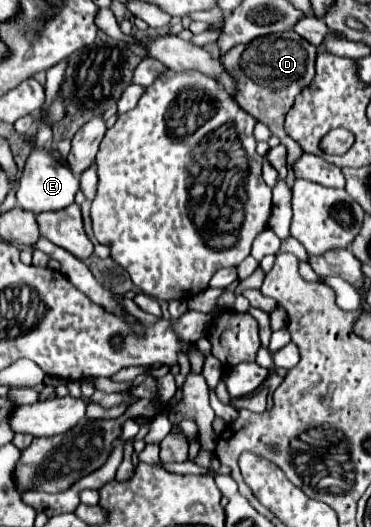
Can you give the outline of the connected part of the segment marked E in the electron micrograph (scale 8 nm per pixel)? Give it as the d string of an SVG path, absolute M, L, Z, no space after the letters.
M39 121L37 149L31 151L31 155L29 155L29 159L25 163L19 187L17 187L17 203L23 209L27 209L27 211L31 211L35 215L45 213L45 211L59 211L59 209L69 207L75 201L75 193L79 191L79 177L73 175L61 163L53 161L53 157L49 157L49 153L45 153L45 149L51 149L51 145L53 145L51 125L47 121Z

